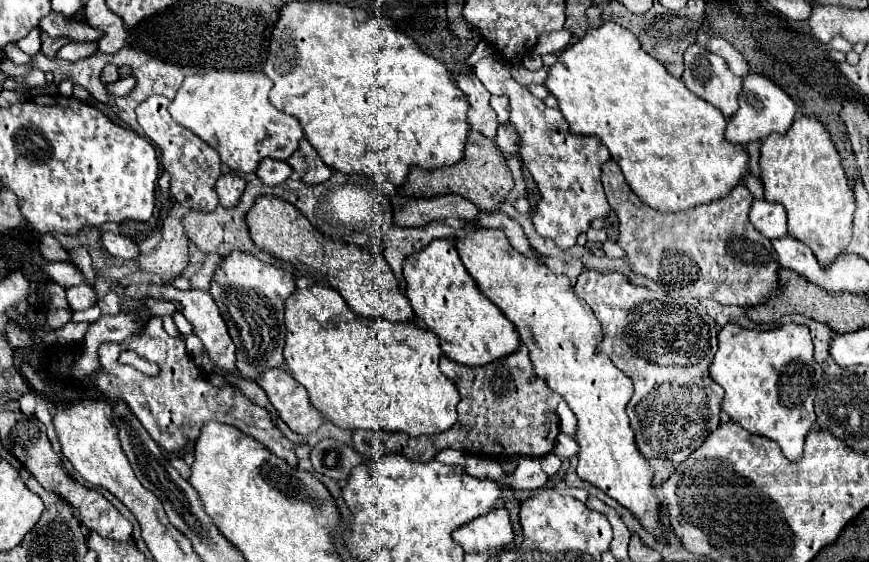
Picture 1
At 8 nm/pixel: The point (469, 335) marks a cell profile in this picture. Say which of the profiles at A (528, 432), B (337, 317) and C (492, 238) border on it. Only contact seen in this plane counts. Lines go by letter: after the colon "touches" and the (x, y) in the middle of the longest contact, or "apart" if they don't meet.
A: touches (480, 365)
B: touches (438, 340)
C: touches (486, 295)

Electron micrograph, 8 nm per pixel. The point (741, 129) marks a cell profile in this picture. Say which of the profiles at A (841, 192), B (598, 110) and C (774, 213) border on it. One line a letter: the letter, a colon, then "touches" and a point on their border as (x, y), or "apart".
A: touches (784, 133)
B: touches (727, 139)
C: apart

